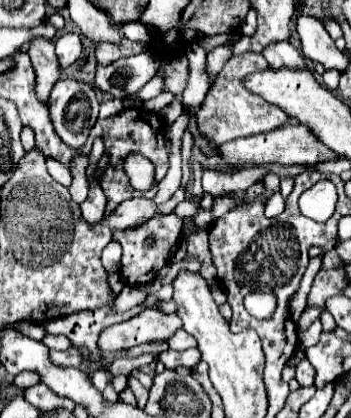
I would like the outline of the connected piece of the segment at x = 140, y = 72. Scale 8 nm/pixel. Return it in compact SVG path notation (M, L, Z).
M150 52L120 58L108 66L98 66L94 84L114 98L126 98L136 94L148 80L152 80L158 66L160 62Z

